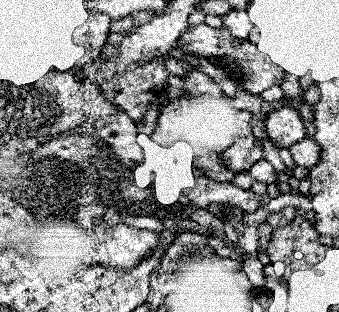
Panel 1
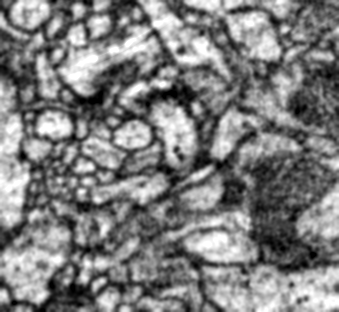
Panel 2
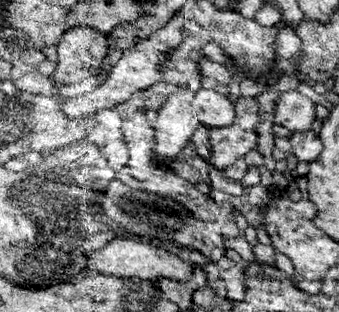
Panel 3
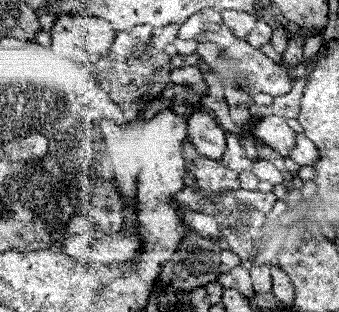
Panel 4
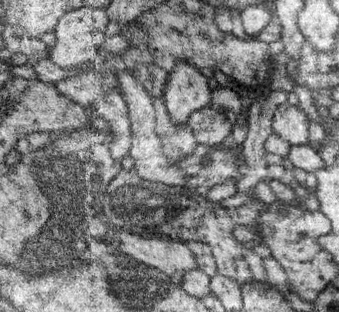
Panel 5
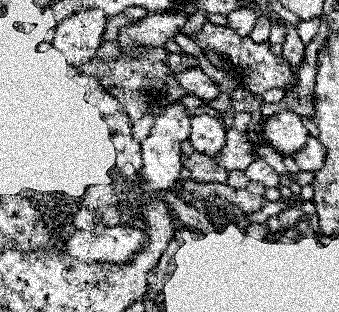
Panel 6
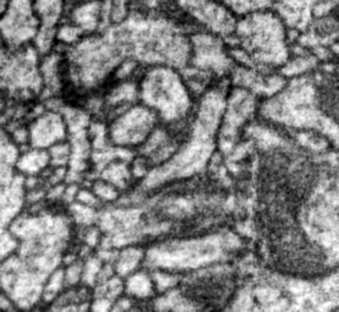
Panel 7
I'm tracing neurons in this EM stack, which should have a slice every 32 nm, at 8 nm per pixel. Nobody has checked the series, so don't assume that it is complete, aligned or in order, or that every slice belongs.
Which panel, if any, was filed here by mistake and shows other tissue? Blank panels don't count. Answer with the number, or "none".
none

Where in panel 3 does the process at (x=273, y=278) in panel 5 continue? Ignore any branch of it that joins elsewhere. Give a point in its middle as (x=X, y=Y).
(x=285, y=265)

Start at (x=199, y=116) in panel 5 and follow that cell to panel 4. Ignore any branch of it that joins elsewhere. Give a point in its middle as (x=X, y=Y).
(x=207, y=137)

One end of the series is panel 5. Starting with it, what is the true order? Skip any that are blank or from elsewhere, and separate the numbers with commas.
5, 7, 3, 2, 1, 6, 4

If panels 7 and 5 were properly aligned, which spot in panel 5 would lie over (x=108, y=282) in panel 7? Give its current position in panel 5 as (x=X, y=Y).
(x=224, y=279)

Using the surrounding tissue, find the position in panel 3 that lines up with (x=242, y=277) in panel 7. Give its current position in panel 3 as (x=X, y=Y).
(x=109, y=288)

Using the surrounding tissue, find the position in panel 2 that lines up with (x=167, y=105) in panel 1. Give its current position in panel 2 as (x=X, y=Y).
(x=180, y=108)

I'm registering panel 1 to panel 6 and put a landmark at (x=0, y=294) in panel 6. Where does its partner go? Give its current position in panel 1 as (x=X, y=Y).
(x=4, y=292)

